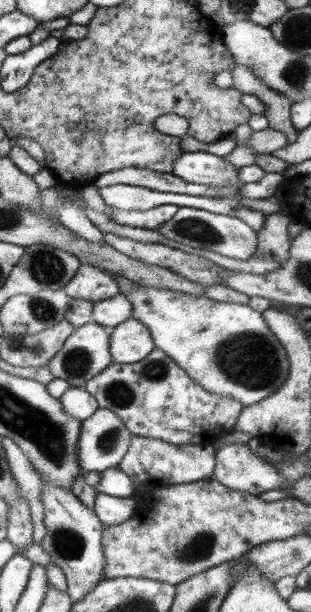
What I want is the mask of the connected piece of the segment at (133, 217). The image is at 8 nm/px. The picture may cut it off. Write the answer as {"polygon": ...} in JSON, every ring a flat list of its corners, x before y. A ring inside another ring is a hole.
{"polygon":[[159,205,149,210,127,211,111,207,112,221,122,226,143,229,159,229,163,222,167,222,178,207,173,205]]}

